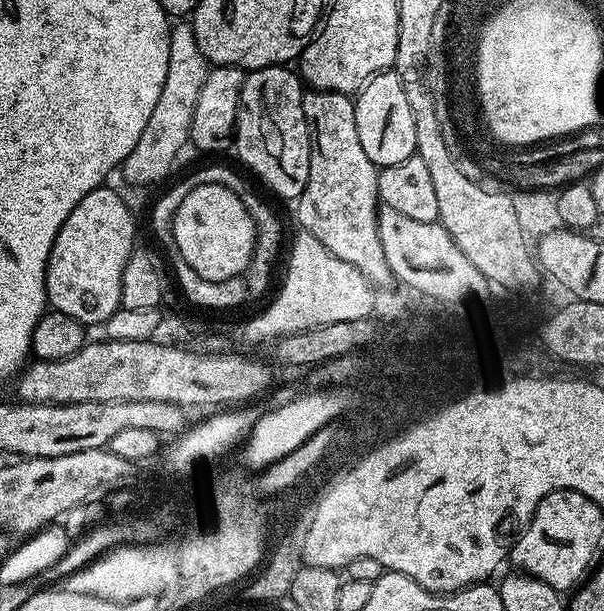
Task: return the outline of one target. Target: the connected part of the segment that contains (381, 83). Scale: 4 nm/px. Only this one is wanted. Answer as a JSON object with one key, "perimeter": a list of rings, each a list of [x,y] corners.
{"perimeter":[[[395,69],[374,75],[358,91],[354,101],[354,124],[358,124],[358,140],[362,140],[362,149],[375,166],[383,168],[390,164],[402,164],[402,160],[415,155],[414,112],[410,112],[410,100],[406,100],[404,85]]]}

